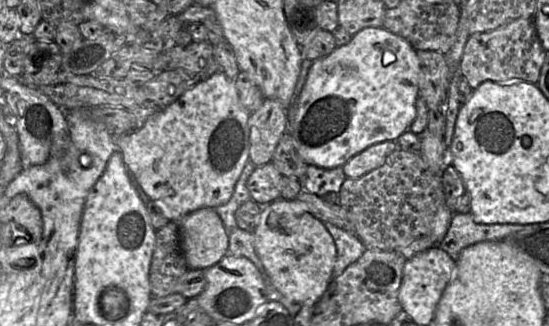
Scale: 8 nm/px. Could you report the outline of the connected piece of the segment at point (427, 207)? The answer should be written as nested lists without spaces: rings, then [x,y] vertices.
[[[397,148],[380,167],[357,179],[346,178],[339,191],[339,205],[347,211],[354,225],[354,234],[366,249],[395,250],[429,234],[443,194],[442,175],[433,173],[420,153]]]

